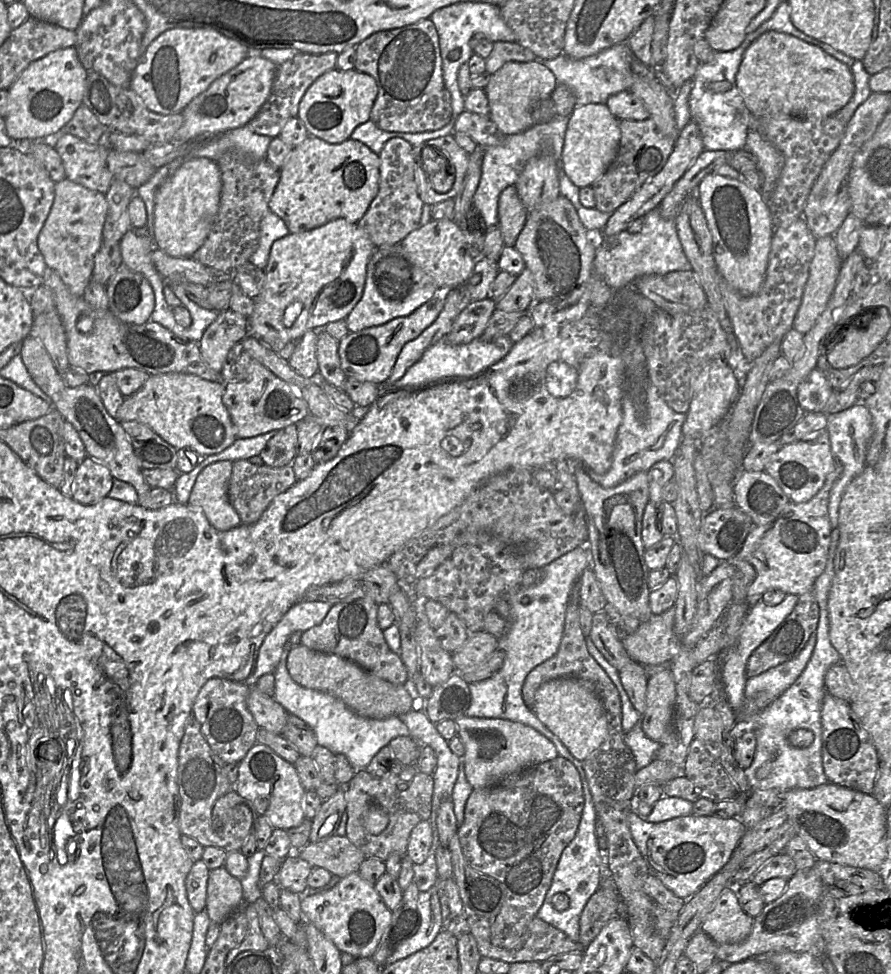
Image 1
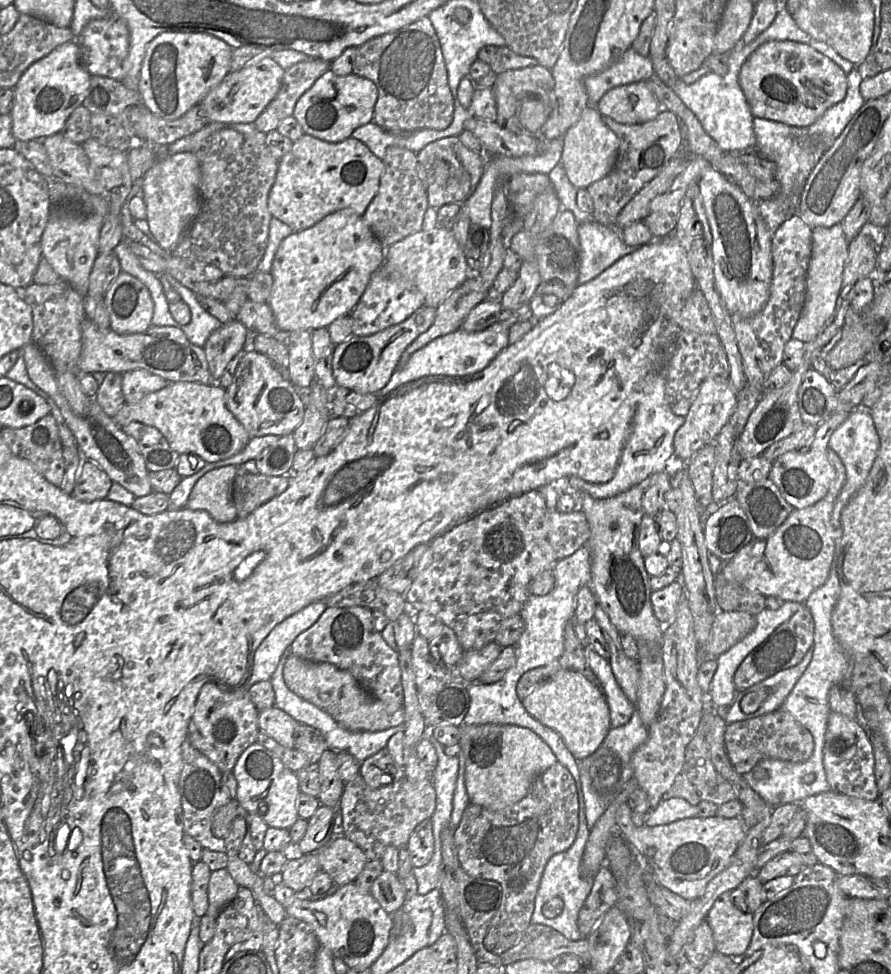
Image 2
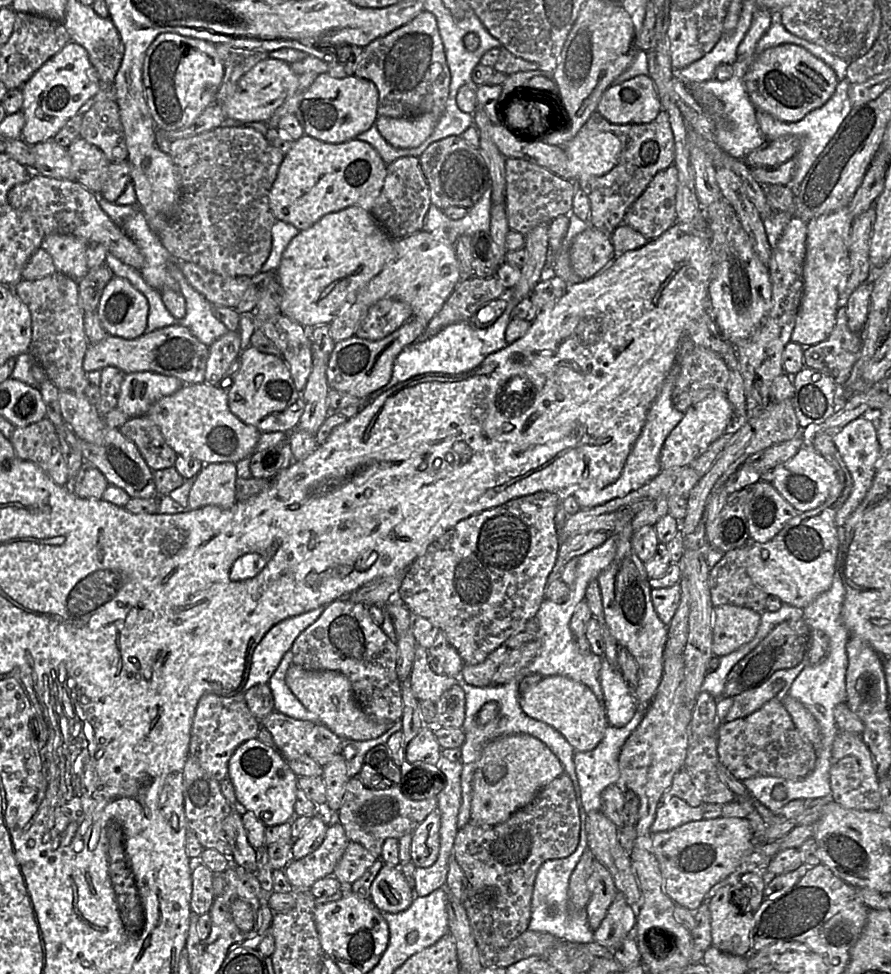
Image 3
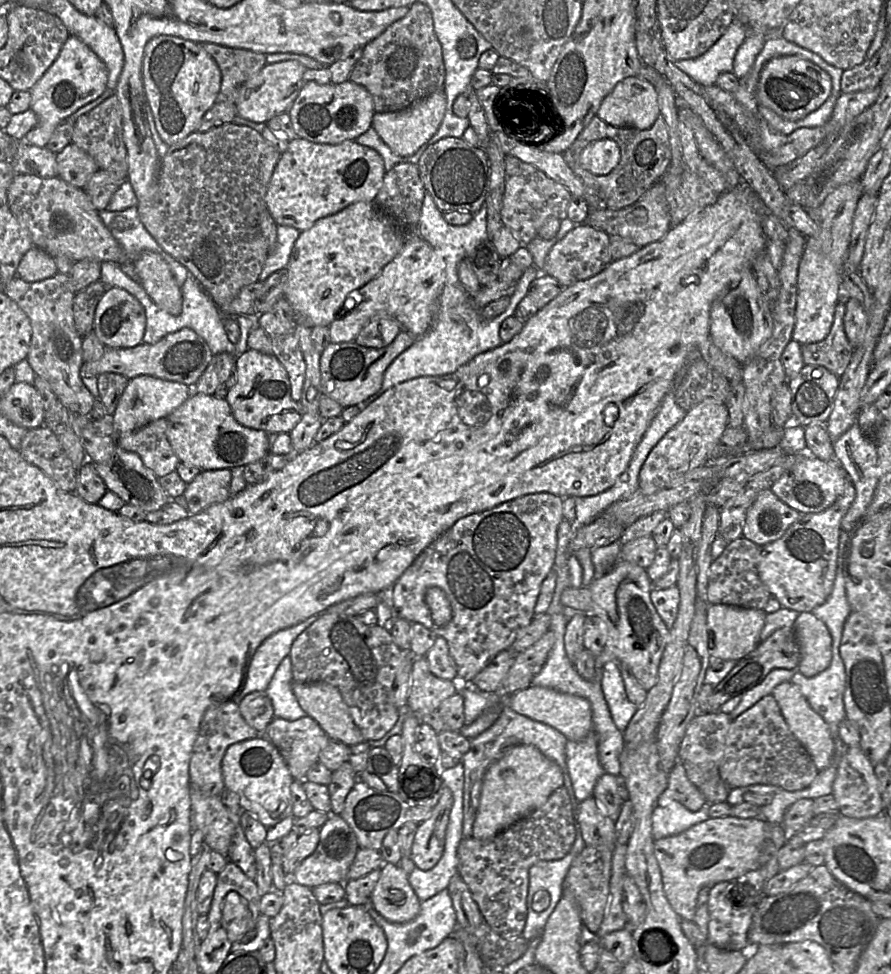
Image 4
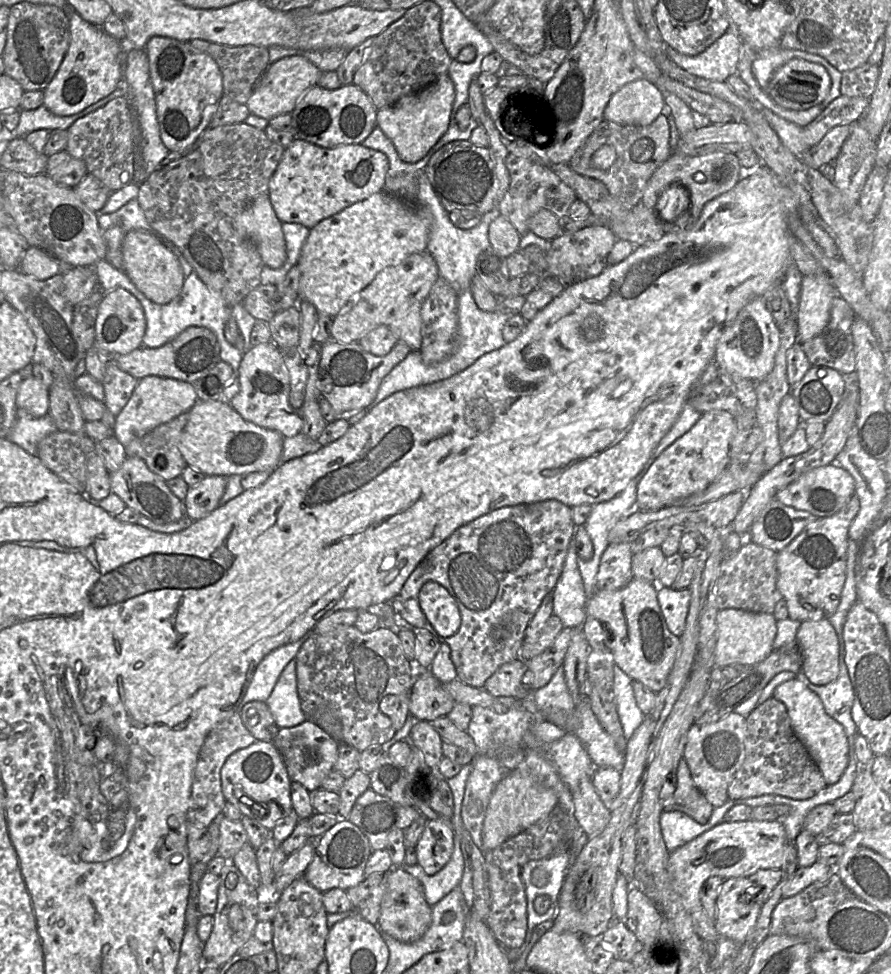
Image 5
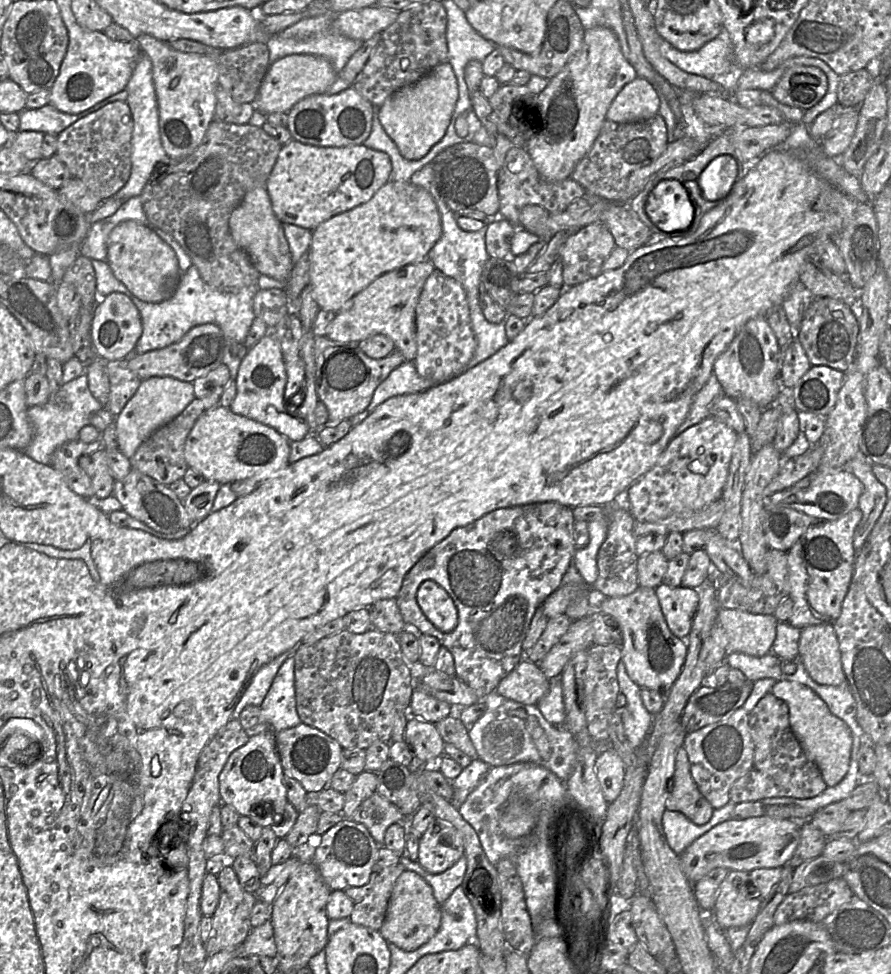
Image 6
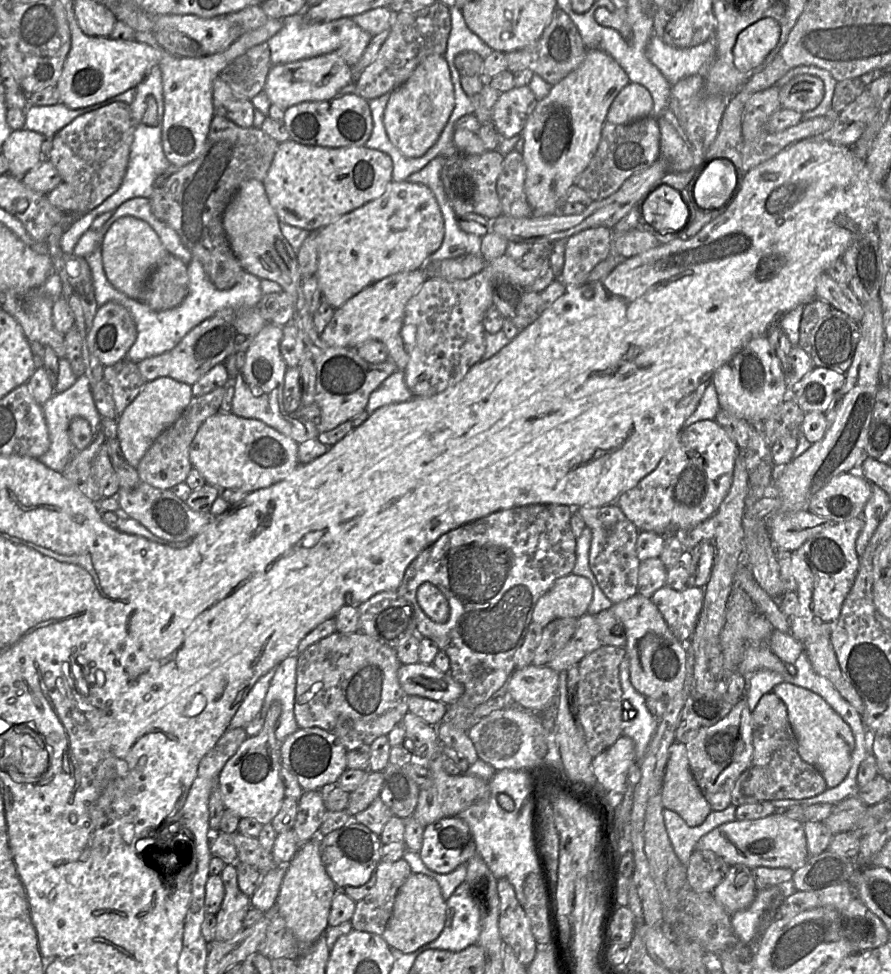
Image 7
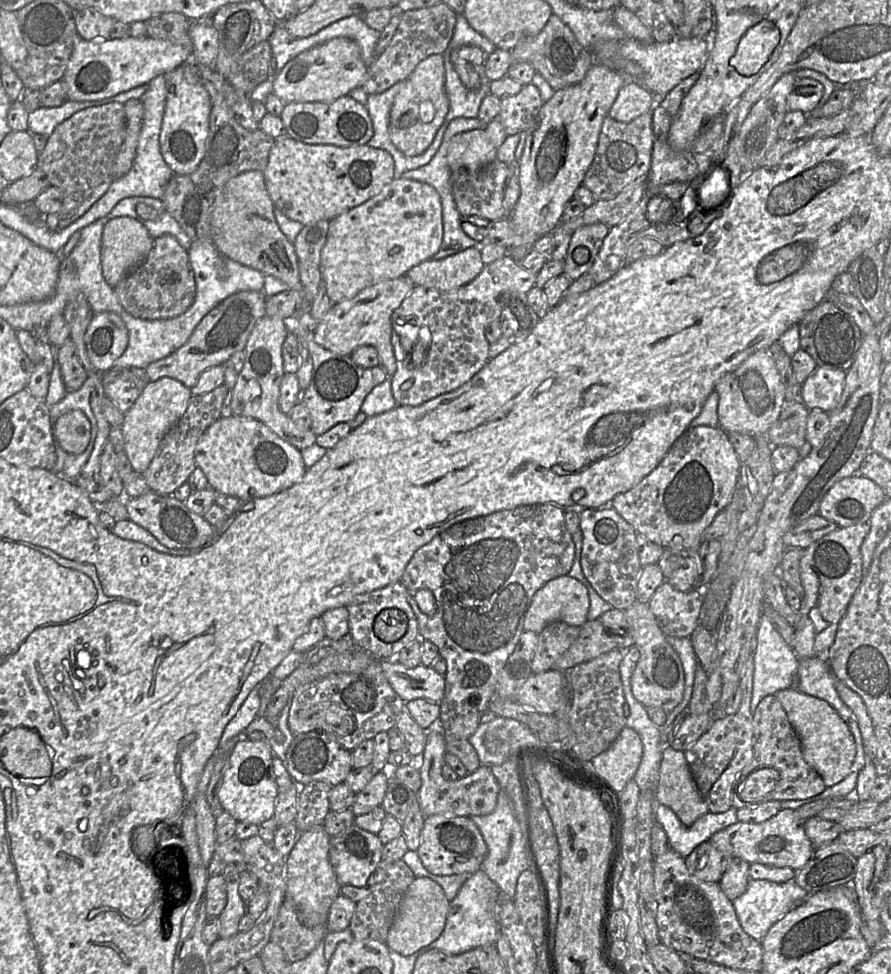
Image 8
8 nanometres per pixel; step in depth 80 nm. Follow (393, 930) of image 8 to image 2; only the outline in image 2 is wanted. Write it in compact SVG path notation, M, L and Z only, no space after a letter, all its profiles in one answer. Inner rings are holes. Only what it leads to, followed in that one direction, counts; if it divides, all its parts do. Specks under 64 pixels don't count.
M383 871L374 880L370 893L389 914L398 911L406 901L402 879L388 871Z

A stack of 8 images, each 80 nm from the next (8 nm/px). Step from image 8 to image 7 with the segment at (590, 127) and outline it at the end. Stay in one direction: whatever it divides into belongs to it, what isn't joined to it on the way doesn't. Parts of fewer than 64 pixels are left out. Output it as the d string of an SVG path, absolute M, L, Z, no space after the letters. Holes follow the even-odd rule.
M588 49L583 62L553 85L546 97L538 100L521 134L524 140L522 155L526 165L525 198L532 208L532 217L552 215L561 211L563 197L597 151L603 124L612 102L629 83L626 72L610 55L602 50Z

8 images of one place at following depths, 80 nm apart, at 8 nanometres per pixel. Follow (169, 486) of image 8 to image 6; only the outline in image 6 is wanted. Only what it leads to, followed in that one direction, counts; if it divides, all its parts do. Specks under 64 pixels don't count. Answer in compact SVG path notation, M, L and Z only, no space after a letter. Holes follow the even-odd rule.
M218 396L195 398L174 420L157 429L141 443L129 458L132 468L167 486L182 479L189 468L184 456L186 438L197 419L207 410L217 406L219 401Z

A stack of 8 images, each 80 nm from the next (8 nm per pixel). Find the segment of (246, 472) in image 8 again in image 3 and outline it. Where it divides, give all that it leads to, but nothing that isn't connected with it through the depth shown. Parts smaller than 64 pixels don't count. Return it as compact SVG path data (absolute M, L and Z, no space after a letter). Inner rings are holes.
M206 383L184 384L175 393L155 402L146 416L158 425L166 443L177 455L196 458L204 464L236 463L250 458L261 435L230 411L227 390Z

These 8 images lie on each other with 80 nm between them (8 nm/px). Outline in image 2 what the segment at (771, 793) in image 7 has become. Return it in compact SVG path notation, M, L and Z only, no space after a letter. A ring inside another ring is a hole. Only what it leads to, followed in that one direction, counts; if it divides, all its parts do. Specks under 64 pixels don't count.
M782 707L762 716L728 723L724 742L728 758L740 775L752 770L763 759L804 762L814 750L814 740L810 731Z

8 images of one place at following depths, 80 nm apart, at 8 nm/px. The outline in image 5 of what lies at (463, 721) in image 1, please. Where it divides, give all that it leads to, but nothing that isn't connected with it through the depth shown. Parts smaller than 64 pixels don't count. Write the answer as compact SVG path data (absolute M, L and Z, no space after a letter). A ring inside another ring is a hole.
M509 774L498 783L491 796L482 829L481 849L484 852L500 846L547 816L556 805L557 798L551 789L536 784L529 777Z

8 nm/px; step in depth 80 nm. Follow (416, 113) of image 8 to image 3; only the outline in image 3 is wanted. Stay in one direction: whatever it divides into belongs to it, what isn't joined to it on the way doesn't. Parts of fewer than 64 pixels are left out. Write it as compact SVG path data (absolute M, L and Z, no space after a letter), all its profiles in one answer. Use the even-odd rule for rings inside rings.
M425 113L416 117L392 118L377 116L375 126L392 147L418 147L434 131L441 115Z

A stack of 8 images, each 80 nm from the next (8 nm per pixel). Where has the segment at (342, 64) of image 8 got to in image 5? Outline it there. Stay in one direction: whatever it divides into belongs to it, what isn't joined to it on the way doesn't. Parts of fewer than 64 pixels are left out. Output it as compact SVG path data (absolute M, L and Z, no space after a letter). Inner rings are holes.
M303 56L281 58L269 64L245 104L250 114L266 120L279 114L289 114L303 94L317 84L320 74L321 71Z

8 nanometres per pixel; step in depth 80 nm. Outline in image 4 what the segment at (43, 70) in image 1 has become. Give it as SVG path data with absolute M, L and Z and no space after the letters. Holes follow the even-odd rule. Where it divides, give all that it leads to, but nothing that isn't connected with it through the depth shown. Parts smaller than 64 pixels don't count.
M69 35L56 60L48 68L42 78L30 89L30 109L33 110L37 116L37 124L27 132L24 136L24 141L38 147L44 147L56 127L68 116L102 95L107 89L107 80L108 70L98 55L81 39L74 35Z

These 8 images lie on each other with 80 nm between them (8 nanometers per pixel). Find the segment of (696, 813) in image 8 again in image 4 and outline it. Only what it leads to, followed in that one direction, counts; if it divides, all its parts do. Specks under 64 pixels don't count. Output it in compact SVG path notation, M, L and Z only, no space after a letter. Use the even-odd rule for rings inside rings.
M679 761L669 772L667 788L659 798L676 800L692 812L700 810L706 802L699 788L688 778L684 765Z

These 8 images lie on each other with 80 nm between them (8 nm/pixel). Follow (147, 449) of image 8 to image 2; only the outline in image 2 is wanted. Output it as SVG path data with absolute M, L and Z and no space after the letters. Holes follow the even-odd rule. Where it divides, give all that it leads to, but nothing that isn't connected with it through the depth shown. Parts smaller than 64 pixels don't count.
M136 369L122 374L122 393L125 403L140 401L149 393L158 391L169 384L164 378L146 370Z

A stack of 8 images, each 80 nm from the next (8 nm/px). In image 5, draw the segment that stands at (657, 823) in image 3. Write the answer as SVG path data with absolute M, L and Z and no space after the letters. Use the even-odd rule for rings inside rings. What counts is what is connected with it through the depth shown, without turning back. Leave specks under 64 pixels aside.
M728 799L724 805L714 808L705 824L696 822L681 811L664 810L660 816L660 828L667 849L673 851L722 822L726 812L734 805L735 802Z

